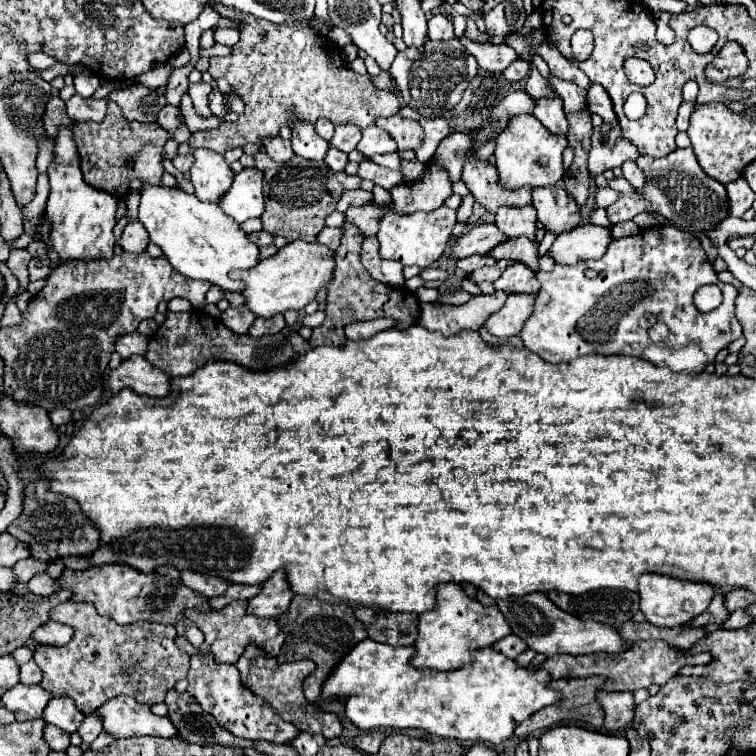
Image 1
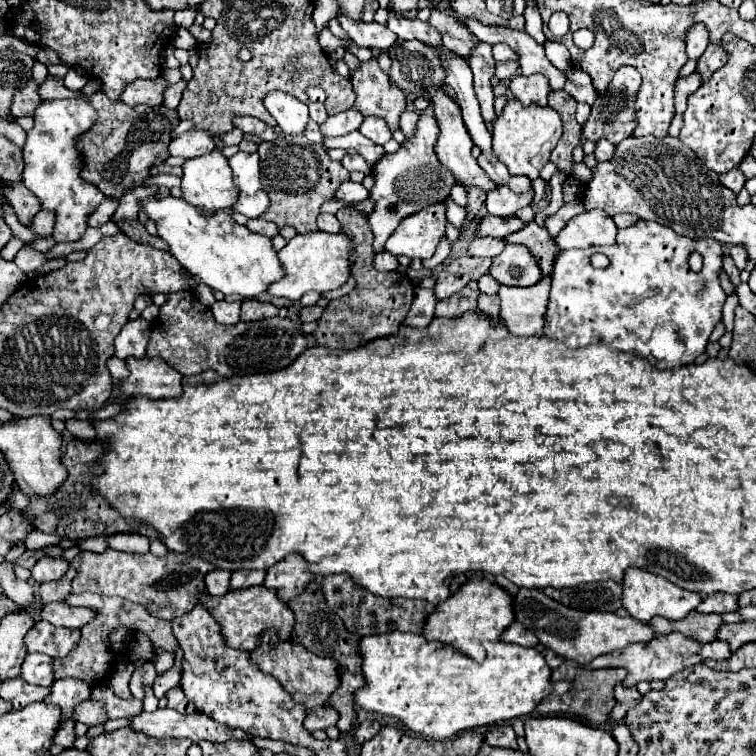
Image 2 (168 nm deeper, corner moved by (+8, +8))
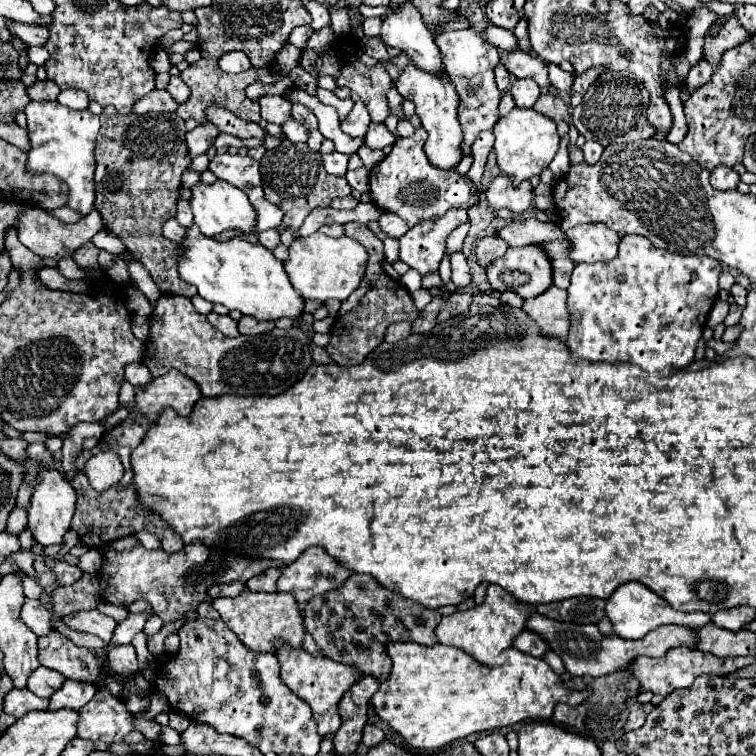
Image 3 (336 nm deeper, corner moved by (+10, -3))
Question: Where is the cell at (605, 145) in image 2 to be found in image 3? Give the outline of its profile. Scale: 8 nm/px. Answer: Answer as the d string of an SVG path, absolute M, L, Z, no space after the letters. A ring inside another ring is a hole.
M586 141L584 147L582 147L582 151L584 151L584 161L588 165L592 165L592 163L598 163L604 147L600 143L596 143L596 141Z

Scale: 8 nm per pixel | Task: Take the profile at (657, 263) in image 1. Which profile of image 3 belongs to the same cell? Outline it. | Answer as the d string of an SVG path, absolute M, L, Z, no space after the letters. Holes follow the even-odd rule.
M624 235L620 253L608 263L576 263L568 291L568 313L574 321L576 303L576 333L568 333L566 347L572 357L586 361L626 361L652 373L663 369L680 370L694 361L702 329L708 313L718 299L718 279L722 265L708 257L676 255L654 247L642 235ZM696 271L696 279L690 273Z

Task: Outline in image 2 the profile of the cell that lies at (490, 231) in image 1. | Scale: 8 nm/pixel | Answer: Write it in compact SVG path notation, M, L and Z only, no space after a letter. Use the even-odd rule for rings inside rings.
M484 216L478 226L478 236L494 236L494 238L506 238L512 232L518 232L524 228L524 222L516 216L500 218L500 216Z

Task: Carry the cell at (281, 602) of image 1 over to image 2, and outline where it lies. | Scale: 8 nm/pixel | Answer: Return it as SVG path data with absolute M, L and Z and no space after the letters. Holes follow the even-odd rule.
M290 554L282 562L268 568L264 586L276 590L278 596L288 602L298 596L306 584L314 582L314 578L316 576L308 570L306 560L302 560L300 554Z

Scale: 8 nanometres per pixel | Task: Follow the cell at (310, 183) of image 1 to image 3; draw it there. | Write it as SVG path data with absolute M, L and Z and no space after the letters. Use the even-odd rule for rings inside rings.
M284 139L278 147L262 155L260 175L262 175L266 199L284 211L284 221L278 227L280 233L284 229L292 229L296 235L302 221L312 209L330 207L336 197L346 197L350 193L350 185L346 177L336 177L336 175L326 173L320 153L310 151L306 143L292 143L290 139Z

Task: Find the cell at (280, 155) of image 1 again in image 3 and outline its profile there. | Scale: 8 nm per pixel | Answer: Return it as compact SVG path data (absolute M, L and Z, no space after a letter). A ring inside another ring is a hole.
M208 107L206 117L208 117L210 123L214 123L220 129L220 133L228 133L228 135L234 135L234 137L240 137L240 139L248 139L248 137L264 139L264 129L260 125L242 121L226 109Z

